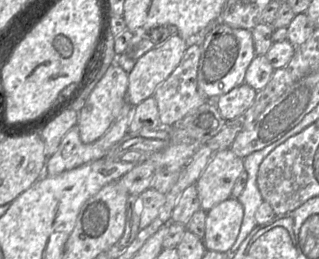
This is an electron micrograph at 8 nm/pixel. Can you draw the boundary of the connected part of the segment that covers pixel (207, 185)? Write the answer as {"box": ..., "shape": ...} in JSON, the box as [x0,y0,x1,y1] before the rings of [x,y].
{"box":[195,148,243,211],"shape":[[[230,148],[218,152],[195,183],[201,209],[209,211],[232,197],[233,186],[243,171],[243,159]]]}

